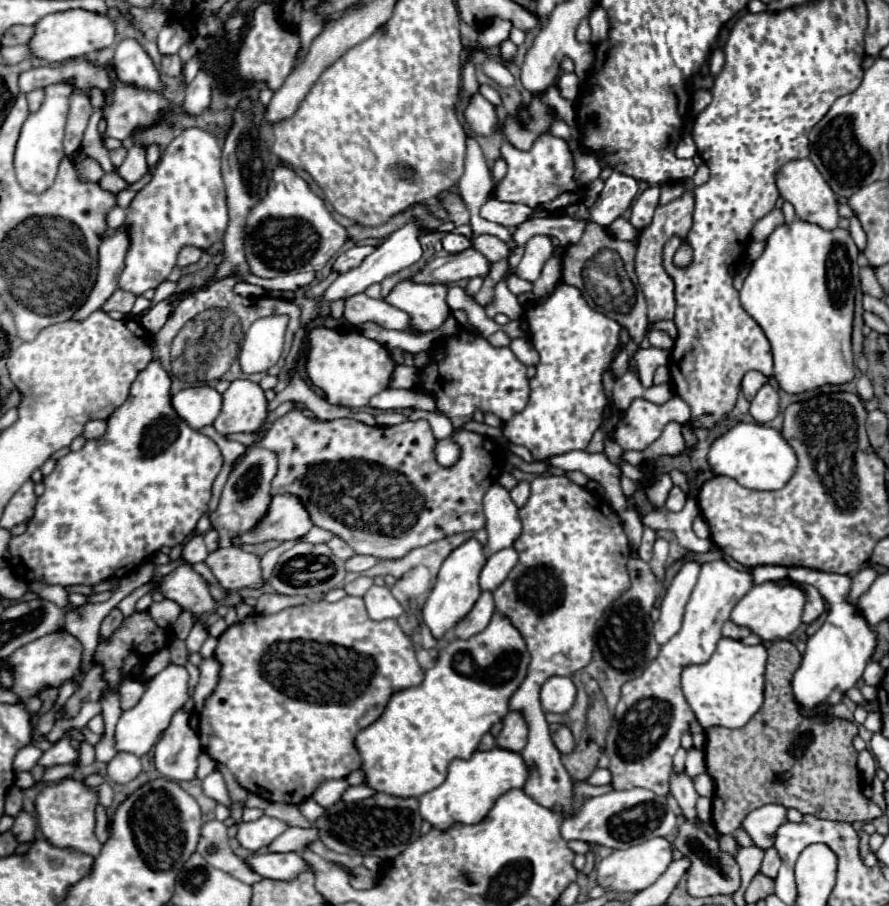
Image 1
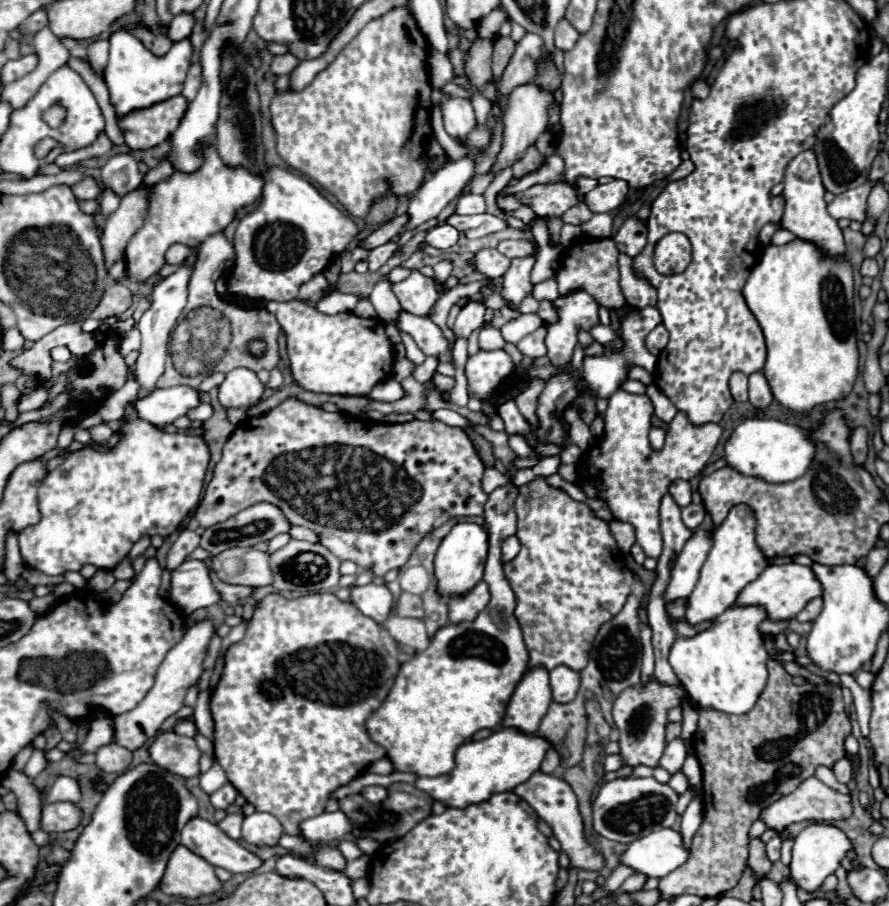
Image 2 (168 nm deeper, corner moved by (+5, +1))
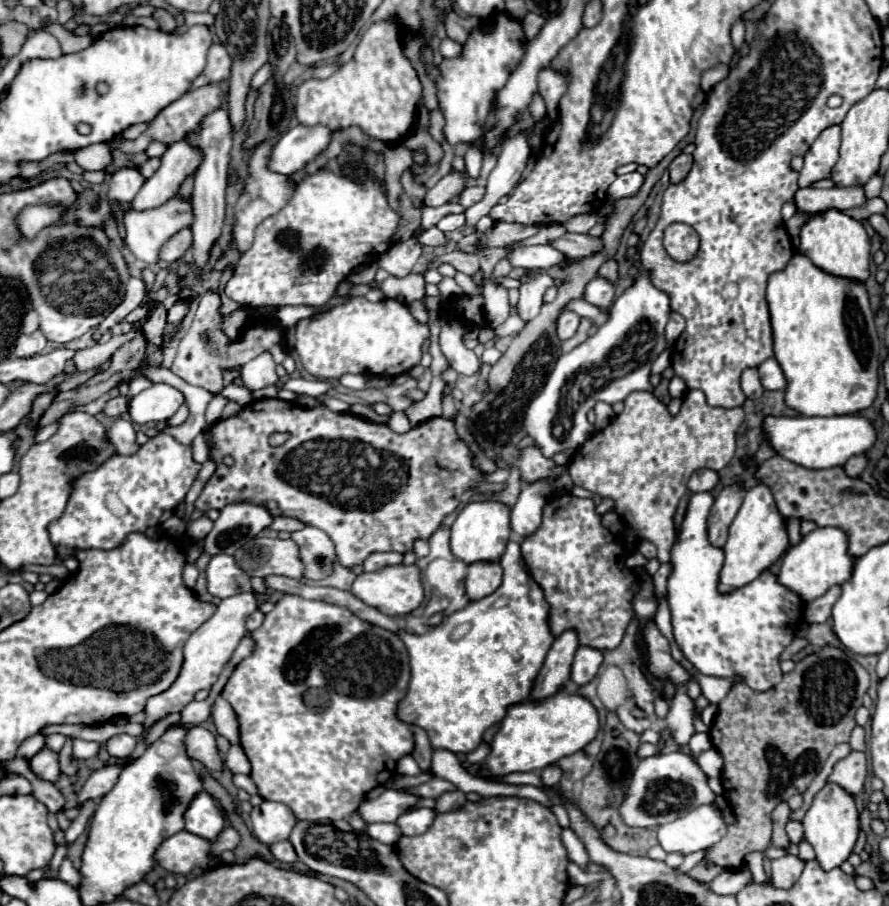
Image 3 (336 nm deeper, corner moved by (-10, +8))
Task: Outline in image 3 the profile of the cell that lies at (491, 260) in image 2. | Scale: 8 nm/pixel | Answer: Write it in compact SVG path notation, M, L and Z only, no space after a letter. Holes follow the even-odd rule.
M531 245L519 247L509 255L509 261L515 267L529 267L529 269L549 269L553 265L561 265L567 257L557 251L553 245Z

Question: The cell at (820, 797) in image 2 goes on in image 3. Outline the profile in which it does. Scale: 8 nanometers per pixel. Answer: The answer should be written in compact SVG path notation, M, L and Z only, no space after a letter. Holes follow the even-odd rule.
M851 751L845 759L841 759L829 781L841 785L845 791L849 791L851 795L857 795L863 791L863 783L867 777L867 757L861 751Z

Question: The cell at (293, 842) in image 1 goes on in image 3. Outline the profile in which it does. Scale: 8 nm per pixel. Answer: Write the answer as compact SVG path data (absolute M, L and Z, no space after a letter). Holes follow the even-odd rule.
M387 789L381 797L373 799L373 801L365 801L359 807L359 813L363 815L363 819L367 823L375 823L375 821L385 821L385 823L393 823L401 813L405 813L409 807L413 807L419 801L419 797L415 797L413 793L407 791L393 791Z

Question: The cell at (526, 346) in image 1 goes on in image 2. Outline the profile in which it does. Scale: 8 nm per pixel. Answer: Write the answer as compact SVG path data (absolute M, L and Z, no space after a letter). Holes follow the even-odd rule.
M540 326L536 332L532 332L532 334L528 334L526 338L522 338L516 346L518 346L518 350L520 350L524 356L528 356L528 358L544 356L544 354L546 354L544 336L546 336L546 328Z

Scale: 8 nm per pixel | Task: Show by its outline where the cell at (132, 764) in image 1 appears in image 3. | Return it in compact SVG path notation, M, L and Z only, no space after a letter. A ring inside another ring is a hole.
M127 733L107 739L107 751L111 757L127 757L135 749L135 745L137 745L137 739Z

